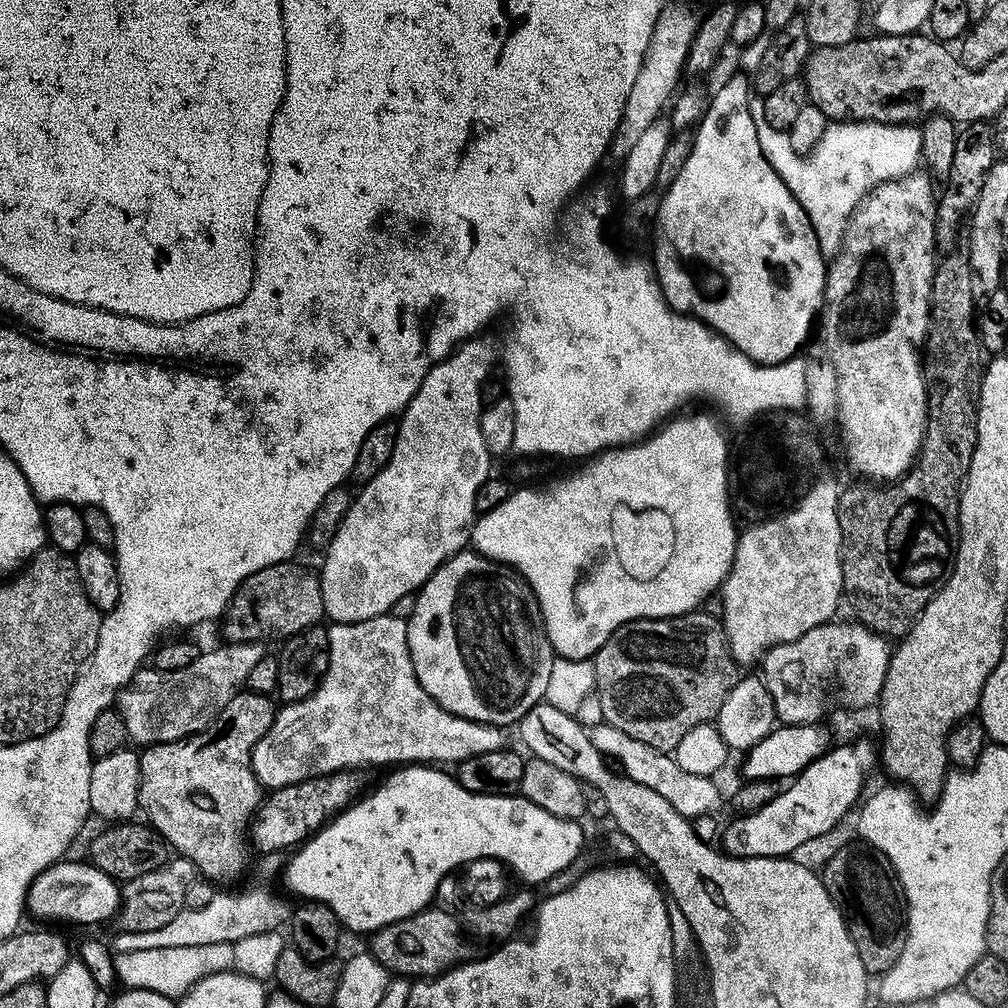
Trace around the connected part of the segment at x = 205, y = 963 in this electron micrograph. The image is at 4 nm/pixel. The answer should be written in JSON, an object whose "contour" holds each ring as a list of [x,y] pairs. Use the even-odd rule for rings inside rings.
{"contour":[[[231,946],[148,949],[121,952],[115,958],[116,976],[124,983],[125,989],[145,988],[163,996],[179,998],[202,978],[229,971],[234,962],[234,950]]]}

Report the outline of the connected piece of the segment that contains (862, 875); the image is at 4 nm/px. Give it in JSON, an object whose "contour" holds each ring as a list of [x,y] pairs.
{"contour":[[[855,843],[842,845],[825,862],[822,879],[844,913],[844,925],[848,927],[858,958],[862,958],[862,966],[870,974],[883,974],[898,962],[908,936],[904,893],[892,877],[892,863],[886,854],[869,844]]]}

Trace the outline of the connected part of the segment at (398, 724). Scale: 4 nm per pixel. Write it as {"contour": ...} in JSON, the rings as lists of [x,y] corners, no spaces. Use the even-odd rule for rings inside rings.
{"contour":[[[385,614],[383,616],[375,616],[369,620],[362,622],[354,622],[353,624],[337,624],[335,622],[327,625],[328,634],[328,668],[324,672],[324,677],[320,679],[320,684],[316,687],[316,691],[305,700],[288,702],[277,711],[274,722],[270,726],[270,730],[256,744],[252,751],[252,769],[261,785],[265,789],[271,790],[281,788],[282,786],[290,786],[294,782],[302,782],[308,780],[312,776],[329,776],[331,772],[342,772],[346,768],[363,769],[364,764],[392,764],[388,766],[412,766],[419,762],[421,765],[428,766],[435,762],[440,766],[455,766],[461,760],[466,758],[474,758],[474,754],[486,754],[490,750],[498,750],[505,747],[504,740],[505,729],[494,724],[479,724],[473,720],[467,720],[461,716],[455,716],[447,712],[438,702],[434,702],[434,698],[430,698],[430,694],[426,694],[426,690],[422,690],[422,686],[418,682],[418,678],[414,674],[414,662],[410,658],[410,646],[408,645],[408,621],[403,615]]]}

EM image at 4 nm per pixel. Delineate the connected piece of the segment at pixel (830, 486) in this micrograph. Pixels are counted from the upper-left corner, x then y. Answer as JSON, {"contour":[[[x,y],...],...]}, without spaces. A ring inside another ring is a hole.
{"contour":[[[813,479],[807,485],[806,491],[789,507],[787,510],[781,511],[779,514],[769,516],[767,520],[761,520],[753,523],[751,526],[739,533],[736,538],[736,549],[733,552],[732,565],[728,571],[728,577],[724,579],[722,587],[719,589],[720,608],[724,611],[722,615],[722,623],[724,626],[724,637],[728,639],[728,648],[732,652],[732,658],[737,665],[752,664],[761,659],[764,653],[768,652],[774,646],[782,646],[786,642],[794,642],[798,638],[802,638],[802,634],[806,634],[810,630],[814,630],[818,626],[829,623],[833,619],[832,616],[836,612],[836,607],[842,604],[844,595],[844,575],[842,574],[842,562],[840,561],[840,549],[842,541],[840,539],[840,493],[841,489],[836,488],[836,484],[832,480],[816,480]]]}

